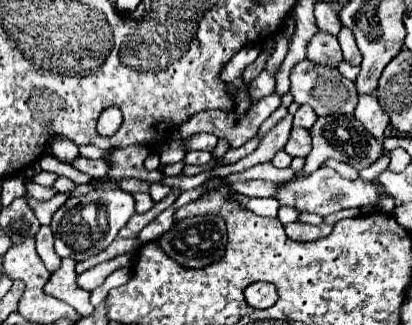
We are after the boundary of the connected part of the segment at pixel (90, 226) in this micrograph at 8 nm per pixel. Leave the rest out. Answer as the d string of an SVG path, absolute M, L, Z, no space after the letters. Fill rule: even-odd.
M97 190L85 196L69 198L53 216L51 230L55 236L55 252L65 258L71 256L77 262L85 260L93 254L105 250L119 234L119 230L127 224L127 220L135 214L135 198L123 190Z

